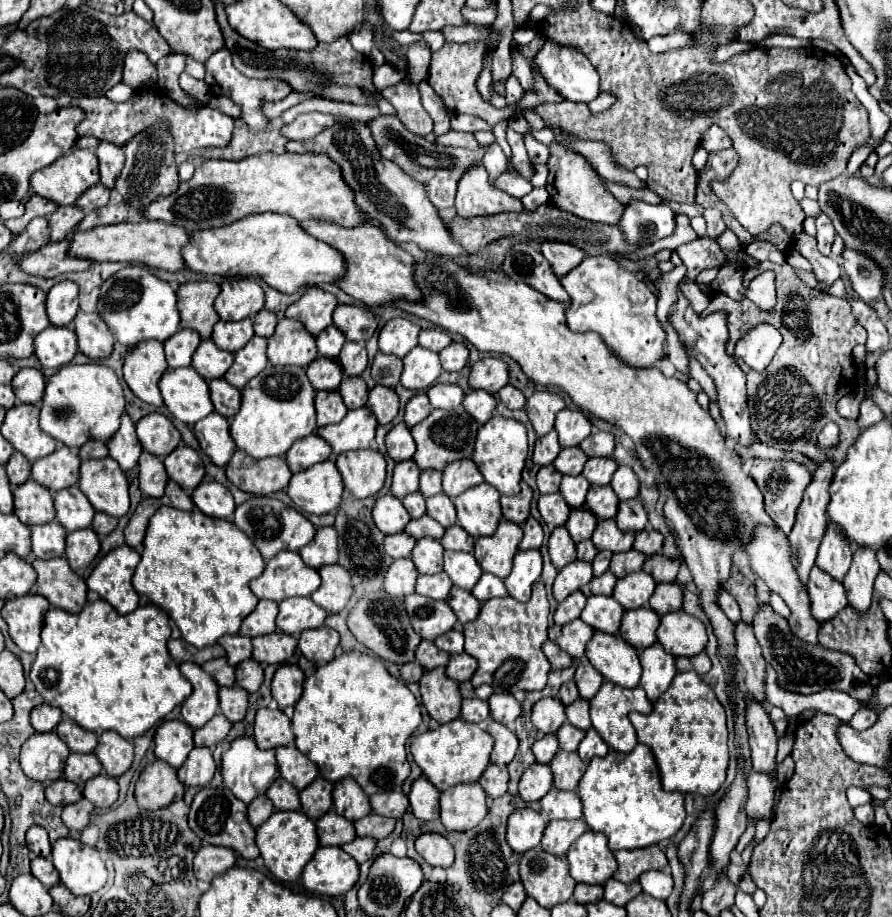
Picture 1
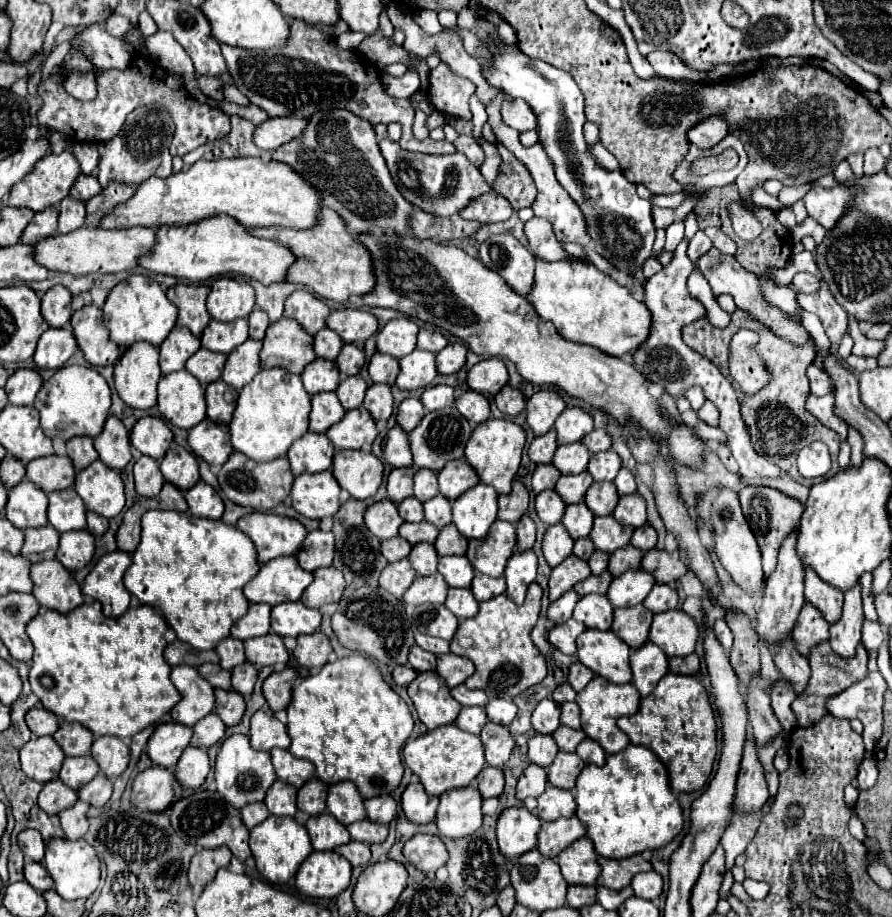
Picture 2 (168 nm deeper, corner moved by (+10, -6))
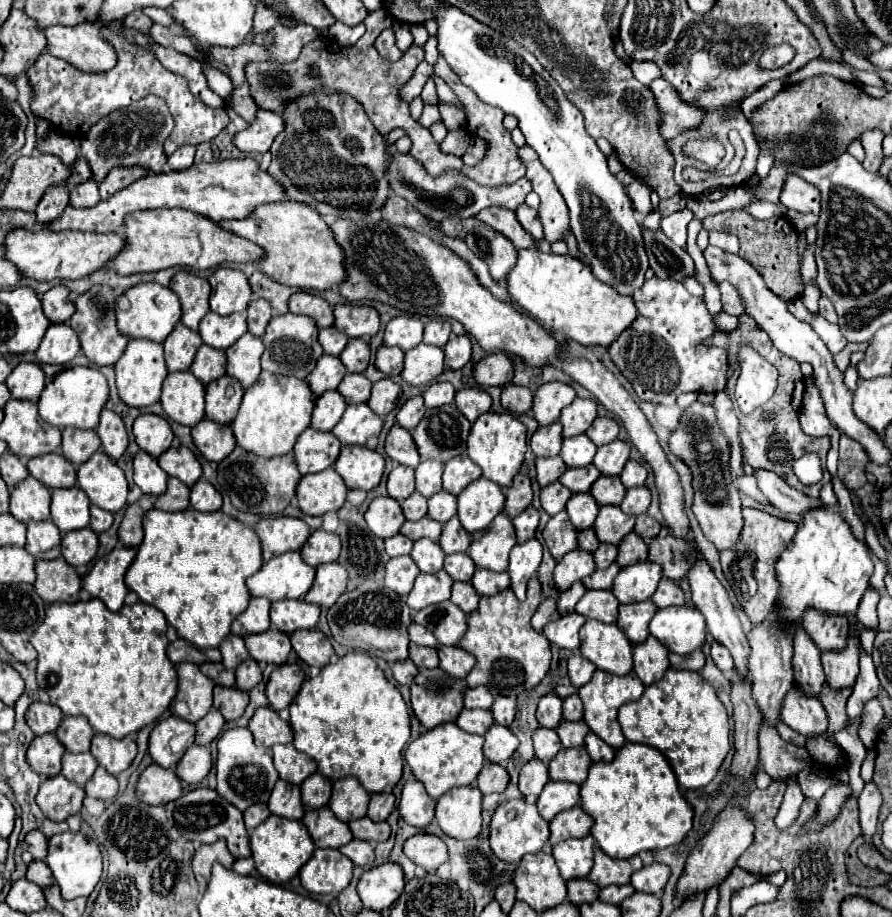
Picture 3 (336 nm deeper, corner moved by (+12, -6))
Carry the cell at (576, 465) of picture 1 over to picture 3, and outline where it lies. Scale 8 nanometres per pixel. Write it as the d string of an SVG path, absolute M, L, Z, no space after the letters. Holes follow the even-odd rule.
M578 435L572 439L564 439L560 457L568 467L586 467L592 463L594 453L596 453L596 445L586 435Z

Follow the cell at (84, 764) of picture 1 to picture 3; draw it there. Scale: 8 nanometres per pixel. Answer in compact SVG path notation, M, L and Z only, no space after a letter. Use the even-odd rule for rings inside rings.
M66 753L62 757L62 775L72 781L72 783L78 783L78 785L84 785L96 771L98 763L96 759L90 755L90 753Z

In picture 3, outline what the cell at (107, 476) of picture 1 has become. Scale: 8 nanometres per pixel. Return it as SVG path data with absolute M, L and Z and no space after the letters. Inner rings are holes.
M96 451L78 467L78 487L88 495L92 505L110 513L122 509L128 495L124 471L102 451Z

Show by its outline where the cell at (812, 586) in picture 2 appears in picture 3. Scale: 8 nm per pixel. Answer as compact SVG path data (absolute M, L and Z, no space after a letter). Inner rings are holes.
M808 607L804 611L802 627L808 631L820 651L840 651L846 647L848 621L844 615L828 615Z

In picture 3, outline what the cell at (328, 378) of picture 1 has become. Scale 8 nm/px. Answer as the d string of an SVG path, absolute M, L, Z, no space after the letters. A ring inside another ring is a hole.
M322 355L320 363L316 363L314 371L308 375L308 385L312 389L312 393L318 397L324 391L336 389L342 381L342 377L346 375L346 367L340 363L338 357L332 355Z

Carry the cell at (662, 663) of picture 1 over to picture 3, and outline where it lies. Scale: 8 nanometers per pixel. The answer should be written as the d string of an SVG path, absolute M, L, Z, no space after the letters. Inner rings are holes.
M648 637L644 643L634 647L634 673L648 687L656 683L668 669L668 649L656 639Z

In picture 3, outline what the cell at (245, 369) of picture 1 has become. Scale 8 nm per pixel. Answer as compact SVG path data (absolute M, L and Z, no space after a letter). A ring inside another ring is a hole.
M246 333L244 339L240 339L236 347L232 347L232 351L226 351L226 357L228 357L226 375L238 379L244 389L250 387L260 375L262 351L264 351L262 339Z

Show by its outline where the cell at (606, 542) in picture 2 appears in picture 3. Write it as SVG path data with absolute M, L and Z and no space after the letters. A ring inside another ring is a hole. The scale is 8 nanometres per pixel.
M604 505L594 521L594 531L600 543L618 545L634 529L634 517L624 515L616 505Z

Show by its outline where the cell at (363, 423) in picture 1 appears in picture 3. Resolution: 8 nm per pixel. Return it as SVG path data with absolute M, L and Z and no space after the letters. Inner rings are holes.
M366 403L348 405L342 419L332 429L332 435L344 445L366 445L370 437L378 437L382 423L382 417L376 417Z

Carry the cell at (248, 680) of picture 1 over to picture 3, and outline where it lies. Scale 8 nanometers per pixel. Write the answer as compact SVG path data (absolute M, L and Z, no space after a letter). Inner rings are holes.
M248 657L244 663L240 663L240 667L236 667L236 687L238 689L250 691L260 681L262 681L262 669L252 657Z

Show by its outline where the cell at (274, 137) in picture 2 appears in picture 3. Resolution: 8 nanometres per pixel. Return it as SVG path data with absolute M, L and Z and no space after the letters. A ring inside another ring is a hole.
M256 111L256 119L234 137L234 145L246 153L266 153L276 139L276 135L284 131L284 119L272 111Z

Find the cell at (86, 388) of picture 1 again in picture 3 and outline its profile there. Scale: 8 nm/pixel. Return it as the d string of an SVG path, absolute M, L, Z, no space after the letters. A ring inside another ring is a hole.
M70 367L58 373L42 391L38 399L40 417L52 427L78 427L78 429L96 429L100 411L108 401L108 383L106 377L94 367Z

